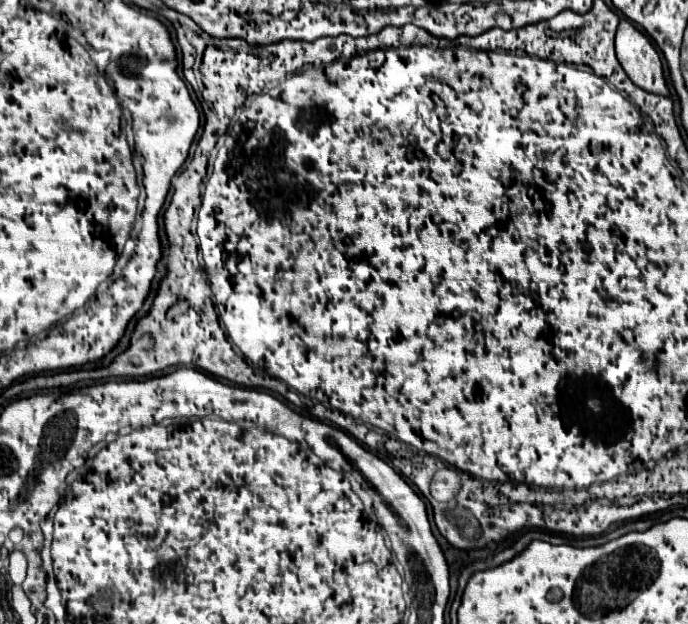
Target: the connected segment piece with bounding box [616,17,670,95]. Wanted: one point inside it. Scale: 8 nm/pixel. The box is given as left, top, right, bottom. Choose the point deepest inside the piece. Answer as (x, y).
(636, 54)

